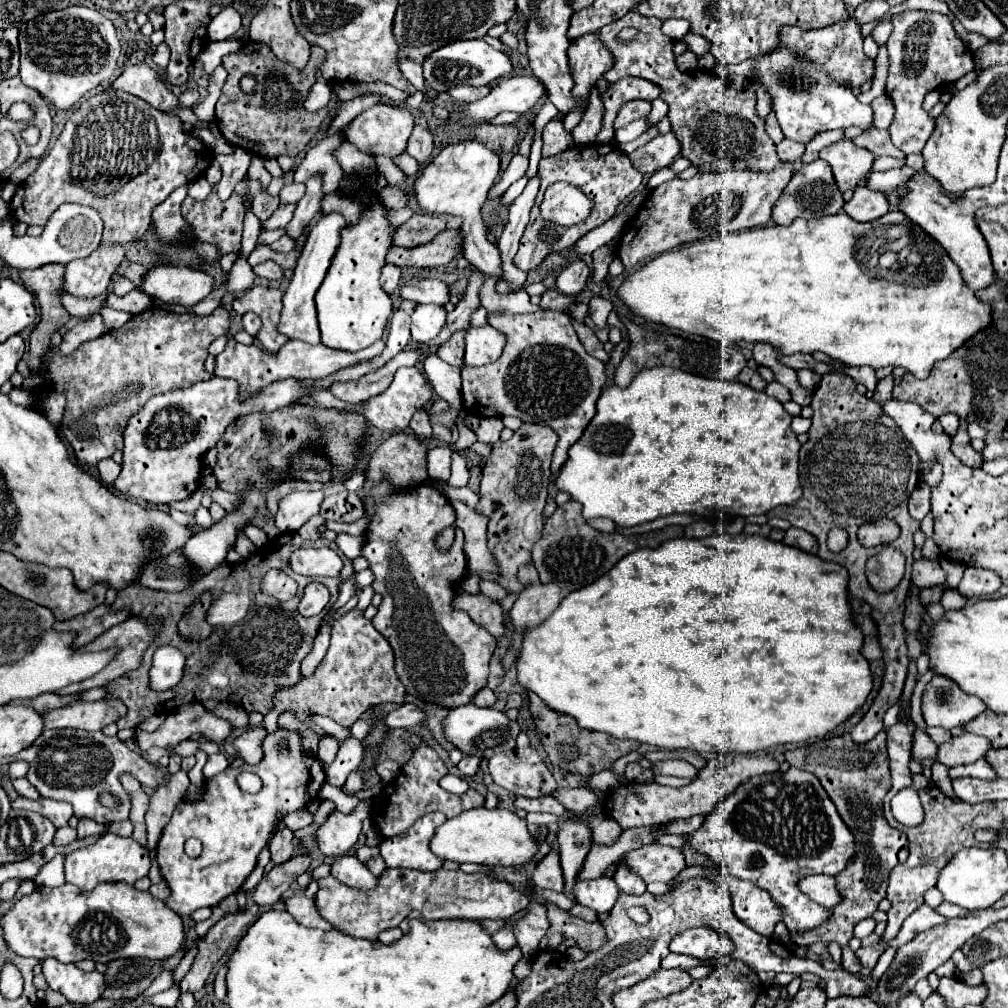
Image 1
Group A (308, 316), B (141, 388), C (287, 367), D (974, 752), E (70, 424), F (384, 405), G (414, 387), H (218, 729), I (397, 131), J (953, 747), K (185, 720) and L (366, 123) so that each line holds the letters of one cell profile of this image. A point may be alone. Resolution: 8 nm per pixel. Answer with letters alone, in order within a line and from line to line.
A
B E
C
D J
F G
H K
I L

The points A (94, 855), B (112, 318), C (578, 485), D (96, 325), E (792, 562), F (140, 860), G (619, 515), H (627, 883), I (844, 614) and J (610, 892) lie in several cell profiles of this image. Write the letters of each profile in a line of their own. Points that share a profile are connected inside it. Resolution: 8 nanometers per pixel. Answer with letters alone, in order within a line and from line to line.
A F
B
C G
D
E I
H
J

